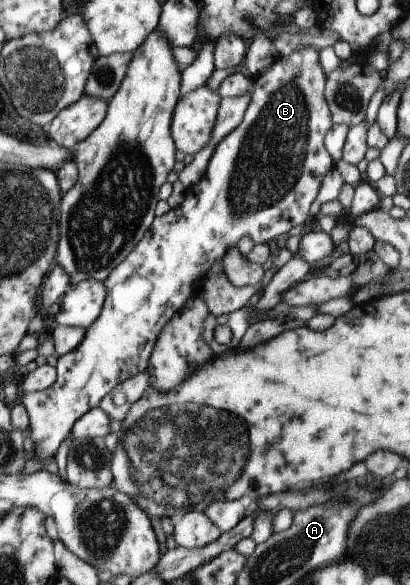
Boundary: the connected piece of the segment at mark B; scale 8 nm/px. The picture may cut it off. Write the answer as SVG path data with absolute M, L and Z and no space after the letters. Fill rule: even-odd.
M303 47L300 50L289 54L289 56L279 57L265 73L262 73L255 78L255 84L252 90L252 100L248 105L242 122L215 146L209 164L207 164L205 168L203 178L201 178L193 188L189 188L186 191L184 202L179 207L170 209L167 213L156 216L153 219L151 226L149 226L147 232L145 232L145 236L143 236L135 245L135 248L129 253L129 256L122 259L122 261L114 267L113 272L104 280L106 297L101 314L99 315L99 318L86 329L81 344L79 344L75 350L58 357L57 366L55 366L55 382L47 388L47 390L42 390L41 392L30 392L29 394L22 392L20 402L25 406L25 410L27 410L28 426L31 428L31 437L28 440L28 444L29 447L35 451L37 459L54 459L54 455L57 453L61 442L63 442L63 440L72 432L73 426L84 414L87 414L92 408L99 407L101 400L105 398L105 394L109 394L112 388L115 388L115 386L121 384L121 382L125 382L125 380L129 378L133 378L133 376L139 374L141 370L147 368L151 353L153 352L153 346L155 346L157 337L161 334L161 330L163 330L165 324L173 318L173 314L187 305L188 299L193 299L201 293L201 283L207 276L207 272L211 270L211 266L213 266L217 260L223 260L223 257L229 252L229 249L238 245L241 238L249 236L254 241L254 244L268 243L270 240L288 234L291 228L302 226L310 219L310 206L315 201L315 198L317 198L323 178L327 175L329 170L335 168L335 163L324 146L324 137L333 126L329 106L325 101L324 96L325 84L326 75L324 74L319 61L319 52L310 47Z

